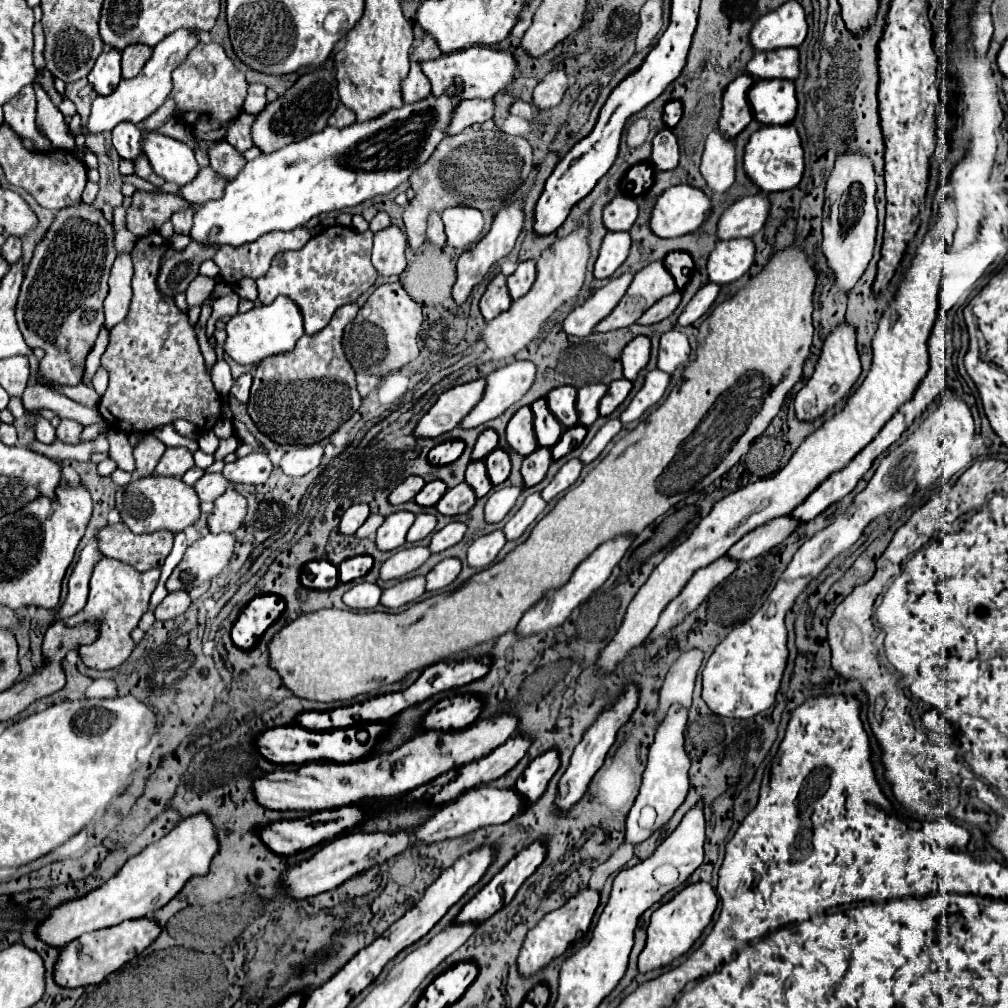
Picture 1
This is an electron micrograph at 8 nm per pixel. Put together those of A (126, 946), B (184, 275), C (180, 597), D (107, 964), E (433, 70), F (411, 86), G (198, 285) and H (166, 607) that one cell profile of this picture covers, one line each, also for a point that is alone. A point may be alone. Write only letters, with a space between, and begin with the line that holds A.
A D
B
C H
E
F
G

